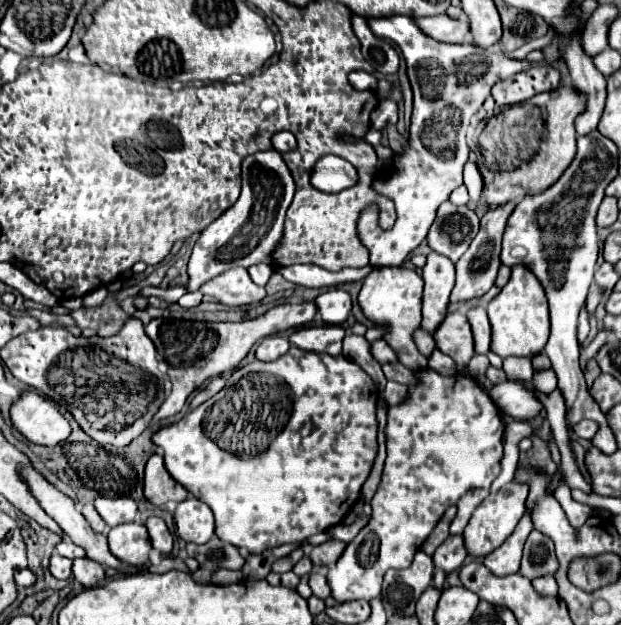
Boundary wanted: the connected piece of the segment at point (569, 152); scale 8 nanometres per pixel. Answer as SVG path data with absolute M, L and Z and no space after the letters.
M559 87L549 93L539 93L537 97L531 99L533 105L537 105L543 113L545 121L545 133L541 139L541 147L537 155L527 163L521 165L515 171L509 173L491 173L485 167L481 167L481 177L483 177L483 201L487 203L489 209L501 207L509 201L521 201L527 195L541 193L549 189L549 185L557 183L557 179L563 175L563 171L569 167L569 163L575 157L575 117L583 111L583 97L577 95L571 87Z

